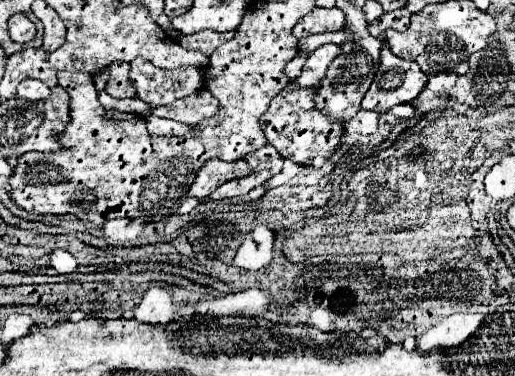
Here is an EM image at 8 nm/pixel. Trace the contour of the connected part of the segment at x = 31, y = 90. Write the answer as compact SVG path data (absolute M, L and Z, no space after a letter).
M22 80L18 84L18 96L26 100L46 100L50 96L50 88L38 80Z

